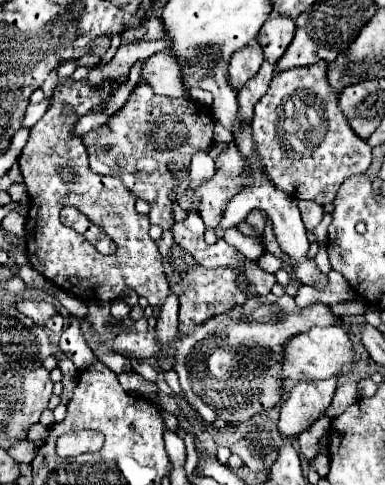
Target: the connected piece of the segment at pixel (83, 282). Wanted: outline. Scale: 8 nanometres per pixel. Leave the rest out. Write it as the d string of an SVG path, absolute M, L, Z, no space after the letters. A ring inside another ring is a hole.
M61 78L53 90L49 110L31 128L29 142L19 158L19 168L31 198L31 210L25 224L27 254L31 266L39 274L43 274L55 286L63 288L67 294L85 302L111 302L125 288L133 288L139 296L145 296L151 306L163 306L165 296L169 294L169 282L163 270L159 246L149 238L149 216L135 210L137 198L123 186L119 176L103 176L89 170L89 152L83 144L83 138L73 132L75 122L89 112L105 108L107 98L117 94L119 86L121 84L111 80L105 80L99 86L91 86L87 80ZM65 102L75 108L75 118L71 120L57 118ZM61 166L73 166L79 176L77 182L65 186L59 178ZM63 206L75 206L79 212L83 212L95 226L99 226L109 238L113 238L113 242L117 244L117 252L111 256L101 256L81 234L65 228L59 220L59 212Z

